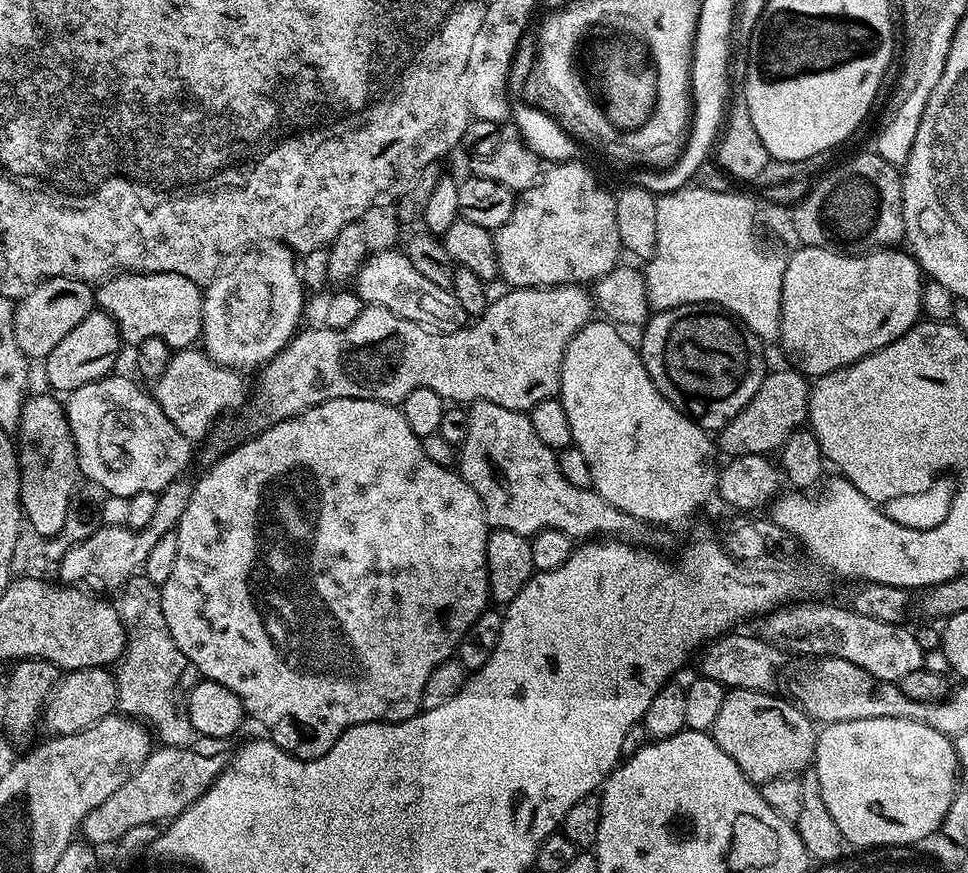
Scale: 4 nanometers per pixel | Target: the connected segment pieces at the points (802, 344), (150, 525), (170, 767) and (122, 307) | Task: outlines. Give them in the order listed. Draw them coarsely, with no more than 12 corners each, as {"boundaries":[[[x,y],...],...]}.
{"boundaries":[[[797,247],[779,347],[805,377],[921,319],[911,251]],[[164,488],[144,528],[100,526],[58,562],[65,585],[115,593],[179,524],[193,489]],[[231,739],[157,747],[82,836],[115,845],[171,822],[220,777]],[[121,272],[94,292],[125,345],[201,339],[202,288]]]}

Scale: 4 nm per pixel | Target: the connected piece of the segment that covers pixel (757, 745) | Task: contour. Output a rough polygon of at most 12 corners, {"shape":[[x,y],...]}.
{"shape":[[729,688],[710,729],[757,786],[803,773],[817,725],[791,699]]}

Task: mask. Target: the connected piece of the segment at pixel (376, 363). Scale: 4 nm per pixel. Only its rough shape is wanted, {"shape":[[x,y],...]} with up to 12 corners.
{"shape":[[578,284],[514,288],[453,332],[365,306],[263,365],[219,458],[327,400],[434,390],[531,413],[593,319]]}

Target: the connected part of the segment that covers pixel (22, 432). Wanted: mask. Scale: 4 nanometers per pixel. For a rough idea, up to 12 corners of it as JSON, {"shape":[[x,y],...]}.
{"shape":[[29,395],[18,429],[20,507],[62,530],[78,481],[65,405]]}

